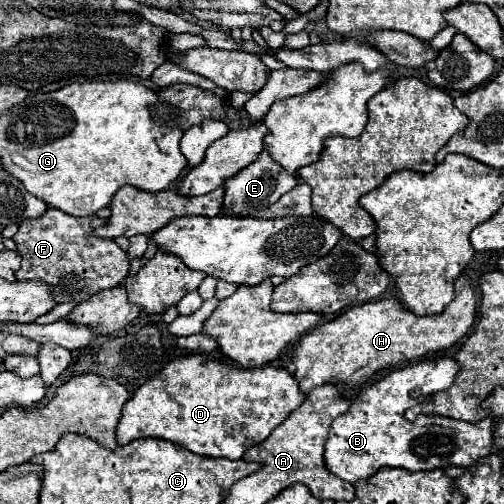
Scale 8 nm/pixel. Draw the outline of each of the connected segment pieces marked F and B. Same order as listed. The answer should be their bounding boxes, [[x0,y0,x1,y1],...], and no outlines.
[[13,208,131,304],[325,356,495,484]]

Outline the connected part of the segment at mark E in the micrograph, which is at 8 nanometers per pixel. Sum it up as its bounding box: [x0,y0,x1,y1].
[223,150,297,216]

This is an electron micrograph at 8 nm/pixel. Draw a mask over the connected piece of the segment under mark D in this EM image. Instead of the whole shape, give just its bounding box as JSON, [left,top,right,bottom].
[117,354,305,460]

